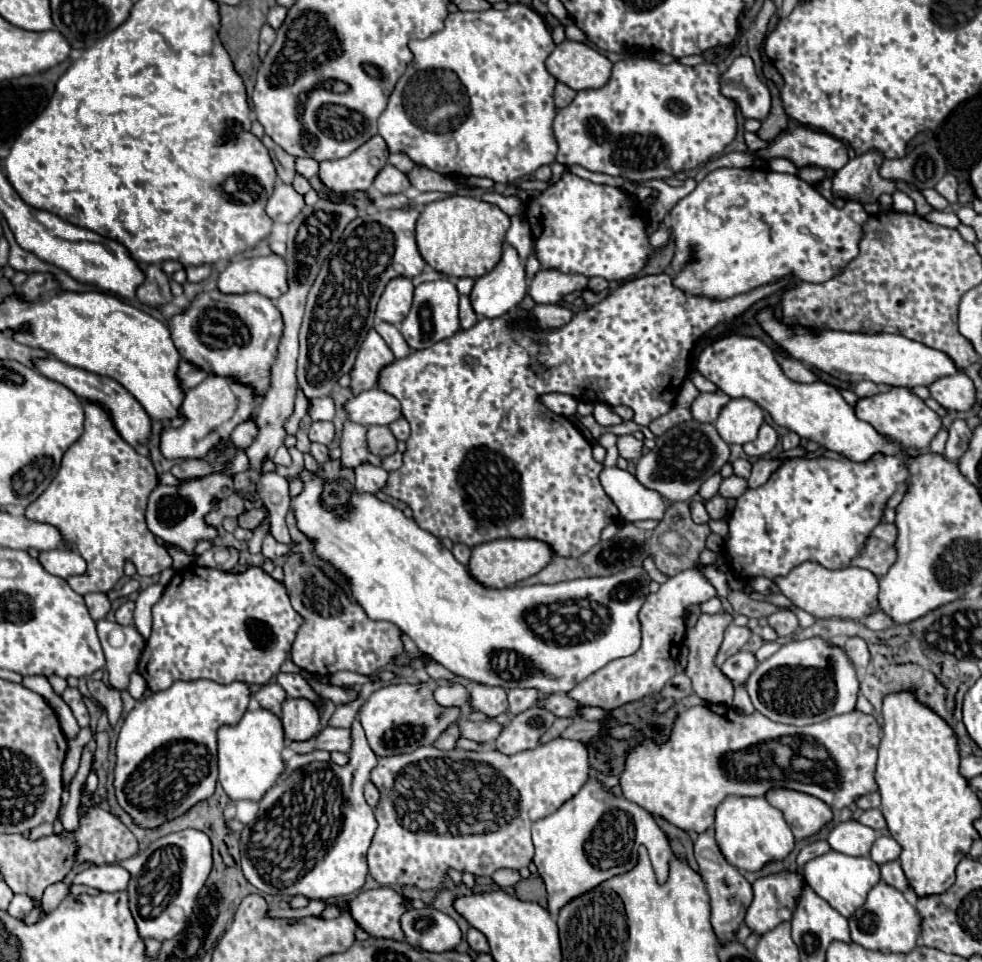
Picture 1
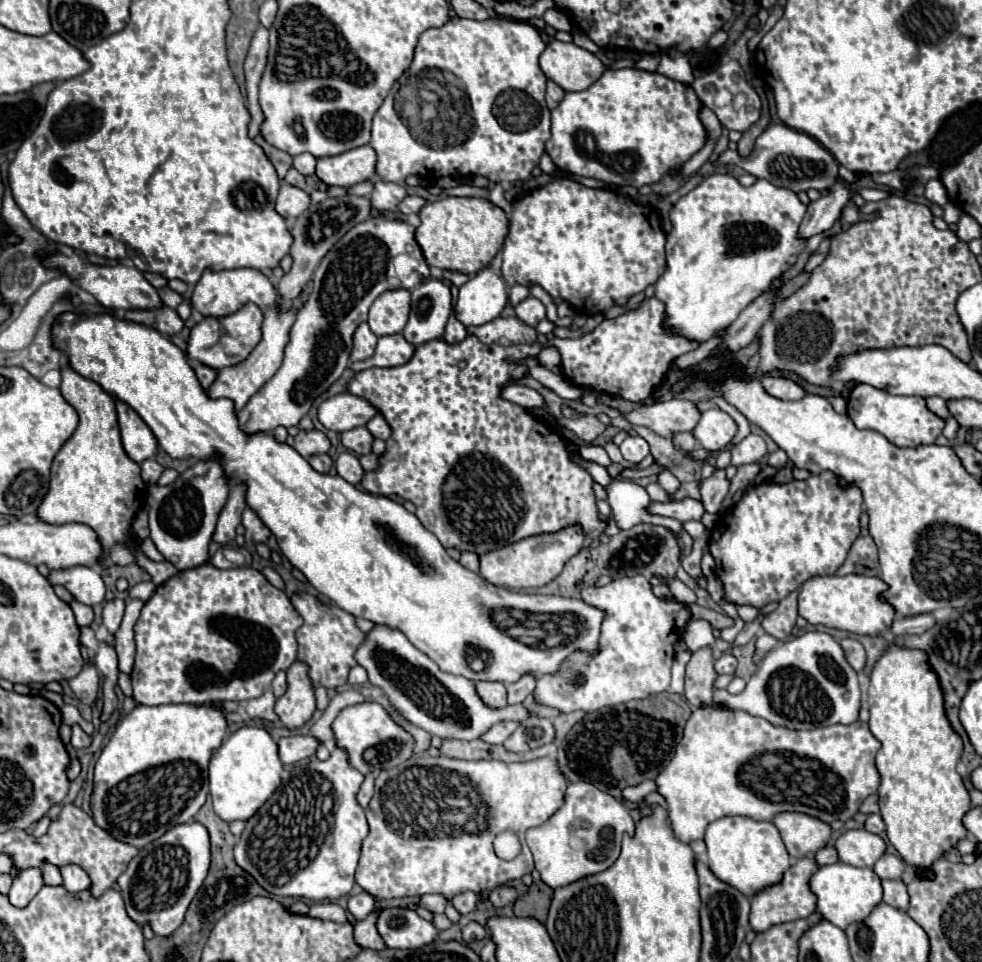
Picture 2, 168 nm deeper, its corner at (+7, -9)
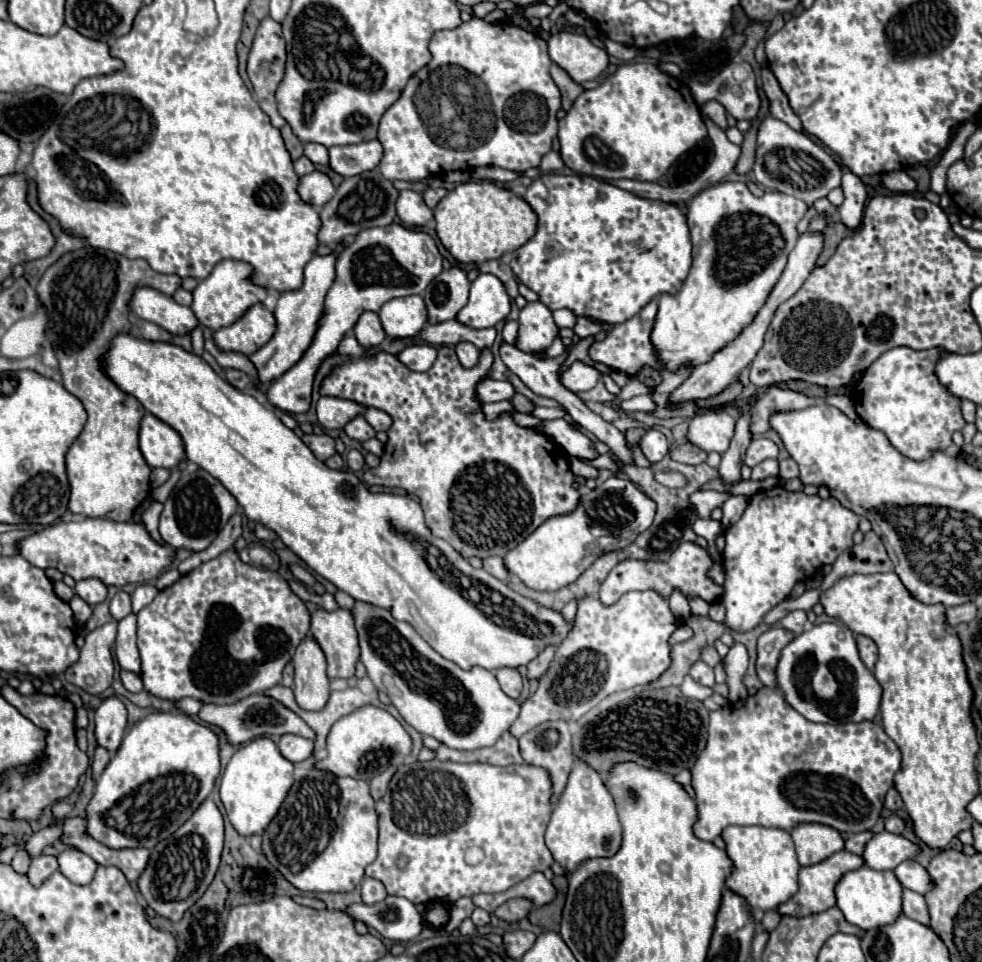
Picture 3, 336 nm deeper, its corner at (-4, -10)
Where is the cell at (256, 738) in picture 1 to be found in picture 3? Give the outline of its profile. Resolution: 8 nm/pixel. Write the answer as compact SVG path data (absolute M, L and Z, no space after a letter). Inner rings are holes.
M257 737L241 745L221 775L221 801L233 827L243 835L261 835L269 819L281 807L289 787L293 785L293 763L287 761L269 737Z

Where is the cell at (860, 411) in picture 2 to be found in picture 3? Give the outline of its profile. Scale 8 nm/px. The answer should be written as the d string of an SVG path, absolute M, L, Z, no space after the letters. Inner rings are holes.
M895 347L863 373L851 395L857 415L869 427L883 431L893 447L915 461L927 459L937 449L947 449L951 435L965 425L959 399L949 395L933 379L933 363L941 355L945 351L909 351L907 347Z

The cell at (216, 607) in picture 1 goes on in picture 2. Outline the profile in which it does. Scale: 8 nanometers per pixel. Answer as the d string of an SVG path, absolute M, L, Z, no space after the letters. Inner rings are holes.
M210 562L182 570L156 588L134 624L136 662L132 670L132 698L144 706L212 704L258 698L270 686L276 672L288 670L296 660L296 630L300 626L302 616L294 610L290 598L274 588L260 570L220 570Z

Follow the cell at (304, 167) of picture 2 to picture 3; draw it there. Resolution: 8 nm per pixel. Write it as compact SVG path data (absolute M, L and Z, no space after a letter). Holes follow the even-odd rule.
M307 143L305 145L305 157L315 163L315 165L327 165L329 157L327 157L327 149L321 147L319 143Z

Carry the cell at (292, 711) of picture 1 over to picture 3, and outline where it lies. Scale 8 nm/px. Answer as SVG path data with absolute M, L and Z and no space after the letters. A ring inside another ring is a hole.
M307 637L295 651L295 701L305 711L321 711L329 701L329 679L325 675L325 655L317 643Z

